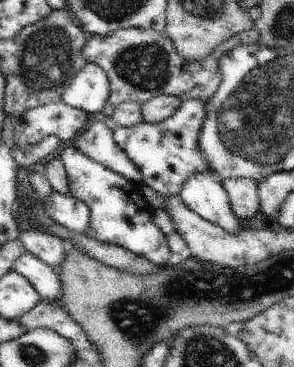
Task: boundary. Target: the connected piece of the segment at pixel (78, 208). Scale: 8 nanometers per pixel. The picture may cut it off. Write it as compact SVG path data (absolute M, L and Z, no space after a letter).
M53 191L42 203L45 212L53 221L70 231L83 231L88 225L91 216L89 207L70 194Z

